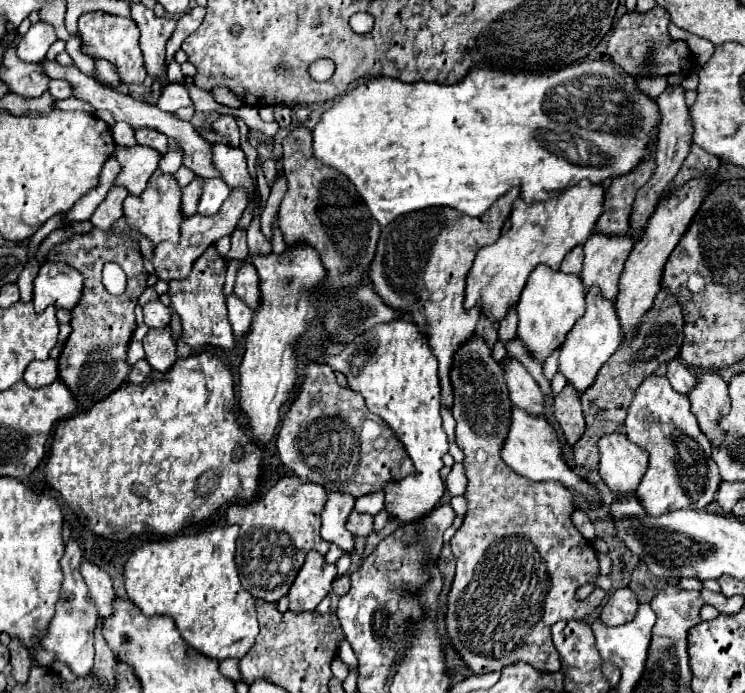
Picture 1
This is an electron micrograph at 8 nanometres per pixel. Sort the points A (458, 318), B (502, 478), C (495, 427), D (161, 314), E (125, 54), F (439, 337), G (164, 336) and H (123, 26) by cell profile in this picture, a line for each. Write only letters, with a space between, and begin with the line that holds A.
A F
B C
D
E H
G

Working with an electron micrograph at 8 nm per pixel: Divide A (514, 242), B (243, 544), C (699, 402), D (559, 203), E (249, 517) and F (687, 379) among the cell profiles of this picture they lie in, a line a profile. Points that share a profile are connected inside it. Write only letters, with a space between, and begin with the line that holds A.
A D
B E
C
F

